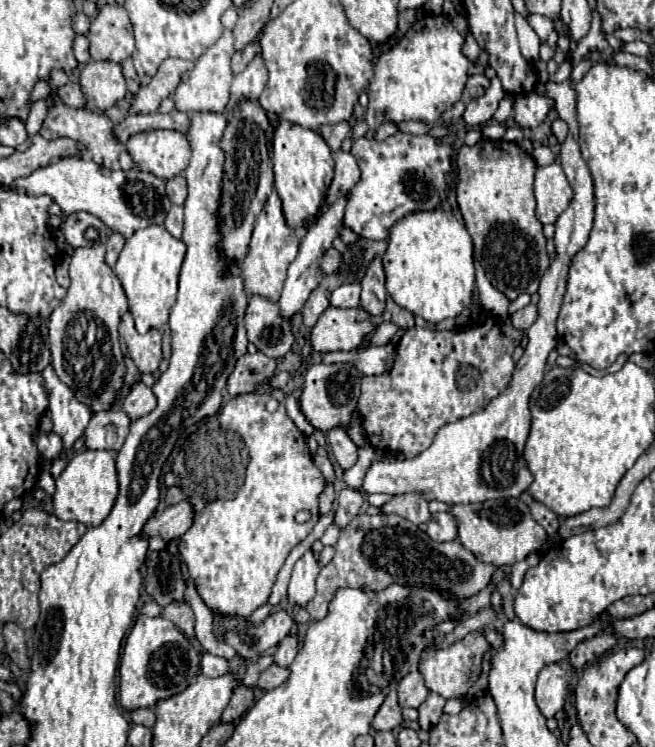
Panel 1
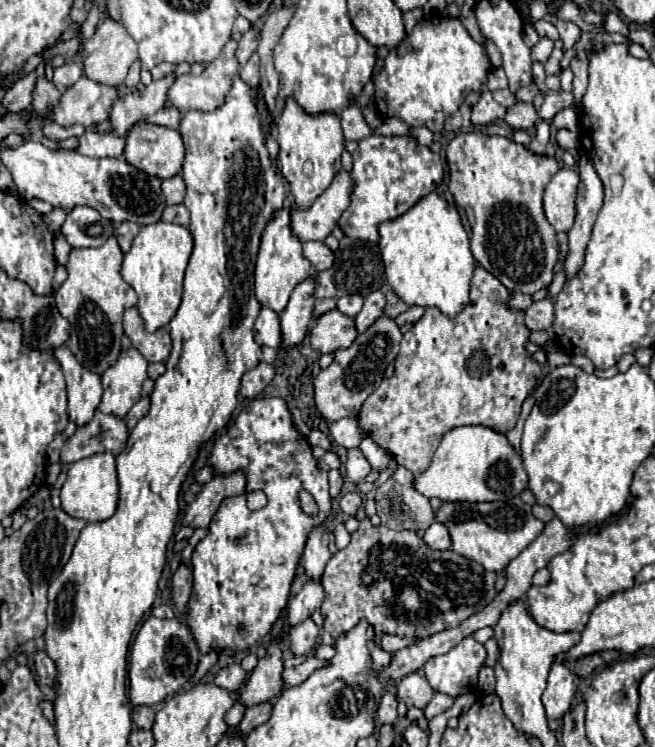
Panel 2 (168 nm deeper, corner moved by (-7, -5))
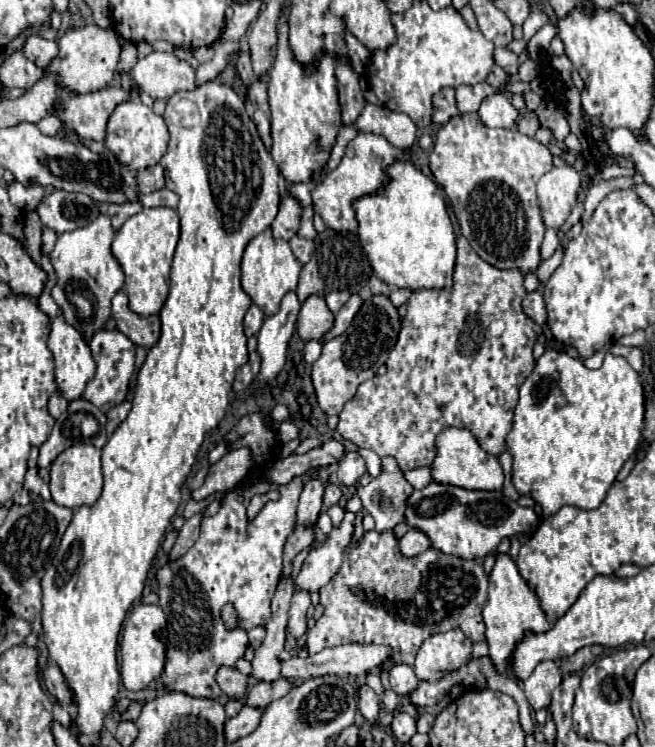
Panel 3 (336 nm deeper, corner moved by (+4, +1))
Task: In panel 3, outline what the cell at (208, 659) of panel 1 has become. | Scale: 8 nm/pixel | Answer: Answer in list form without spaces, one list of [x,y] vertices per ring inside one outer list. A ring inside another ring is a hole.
[[[220,668],[216,674],[216,682],[222,688],[222,692],[234,700],[240,700],[248,688],[248,678],[236,668]]]

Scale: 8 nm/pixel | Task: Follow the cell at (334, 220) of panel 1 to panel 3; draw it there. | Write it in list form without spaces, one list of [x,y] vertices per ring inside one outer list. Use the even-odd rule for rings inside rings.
[[[288,292],[280,304],[280,310],[264,320],[258,332],[258,354],[262,358],[262,366],[258,372],[258,386],[266,388],[284,368],[288,342],[296,330],[296,316],[300,310],[300,302],[294,292]]]

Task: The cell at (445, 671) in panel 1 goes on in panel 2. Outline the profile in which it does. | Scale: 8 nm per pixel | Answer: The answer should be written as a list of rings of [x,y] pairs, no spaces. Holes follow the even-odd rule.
[[[473,636],[459,642],[447,654],[427,660],[423,672],[435,692],[457,698],[477,686],[477,674],[485,664],[487,650]]]

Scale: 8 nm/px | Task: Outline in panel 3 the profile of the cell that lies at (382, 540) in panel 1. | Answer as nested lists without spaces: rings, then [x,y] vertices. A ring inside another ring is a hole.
[[[370,530],[364,534],[362,544],[356,540],[348,546],[346,558],[342,562],[342,568],[338,574],[320,588],[320,604],[324,606],[324,616],[316,620],[316,626],[308,630],[308,654],[316,654],[328,646],[340,646],[340,644],[386,644],[396,652],[392,660],[384,660],[382,668],[382,684],[388,690],[388,670],[394,664],[414,664],[414,656],[420,648],[420,644],[438,632],[446,632],[452,628],[462,628],[462,632],[472,640],[484,640],[486,624],[482,620],[482,608],[488,598],[488,576],[484,568],[476,560],[462,560],[458,556],[442,554],[440,550],[428,548],[426,552],[404,558],[398,550],[398,540],[392,532],[378,534],[376,530]]]

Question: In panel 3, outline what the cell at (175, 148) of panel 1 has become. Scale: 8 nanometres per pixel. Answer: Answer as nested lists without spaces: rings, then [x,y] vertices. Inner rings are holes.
[[[126,100],[114,108],[108,120],[104,144],[116,156],[116,160],[120,160],[120,164],[124,164],[126,168],[132,168],[134,172],[140,172],[160,162],[162,154],[168,148],[168,128],[162,116],[156,116],[152,108],[136,100]]]

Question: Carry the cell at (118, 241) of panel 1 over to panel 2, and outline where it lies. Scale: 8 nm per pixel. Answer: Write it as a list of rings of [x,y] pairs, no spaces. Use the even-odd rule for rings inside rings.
[[[123,222],[123,224],[117,226],[115,238],[117,238],[119,248],[121,248],[123,254],[131,248],[131,242],[133,242],[133,238],[135,238],[137,232],[139,232],[139,224],[135,224],[135,222]]]

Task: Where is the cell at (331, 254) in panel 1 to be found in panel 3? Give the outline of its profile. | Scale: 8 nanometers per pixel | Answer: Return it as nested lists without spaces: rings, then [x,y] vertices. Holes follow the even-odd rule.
[[[294,236],[294,238],[288,240],[288,244],[290,244],[290,248],[292,248],[292,252],[294,252],[294,256],[296,256],[296,260],[298,260],[300,264],[306,264],[306,262],[310,260],[312,250],[314,250],[314,242],[312,242],[312,240]]]

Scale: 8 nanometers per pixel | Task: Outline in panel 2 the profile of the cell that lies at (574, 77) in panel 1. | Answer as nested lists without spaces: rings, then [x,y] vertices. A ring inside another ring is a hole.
[[[557,92],[557,94],[549,96],[549,98],[545,98],[545,102],[543,102],[539,110],[539,116],[543,120],[551,121],[559,110],[563,110],[563,108],[573,108],[573,106],[575,106],[575,96],[573,96],[573,92],[569,92],[569,94]]]

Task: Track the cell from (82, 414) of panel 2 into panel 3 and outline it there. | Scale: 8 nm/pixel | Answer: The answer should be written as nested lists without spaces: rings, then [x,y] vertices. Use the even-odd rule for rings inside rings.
[[[56,316],[52,320],[48,348],[56,360],[58,390],[62,390],[66,400],[80,398],[96,370],[88,344],[76,328],[72,328],[62,316]]]

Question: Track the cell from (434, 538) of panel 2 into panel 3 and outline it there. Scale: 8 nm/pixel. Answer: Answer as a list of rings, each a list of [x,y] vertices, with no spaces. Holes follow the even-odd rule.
[[[408,530],[402,538],[400,538],[400,554],[406,558],[418,556],[420,552],[430,548],[430,540],[426,534],[422,534],[420,530]]]

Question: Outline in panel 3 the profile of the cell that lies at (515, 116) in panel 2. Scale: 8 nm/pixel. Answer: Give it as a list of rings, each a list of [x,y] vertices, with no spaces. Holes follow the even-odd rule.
[[[492,94],[478,108],[478,116],[488,128],[514,128],[518,120],[518,110],[502,94]]]

